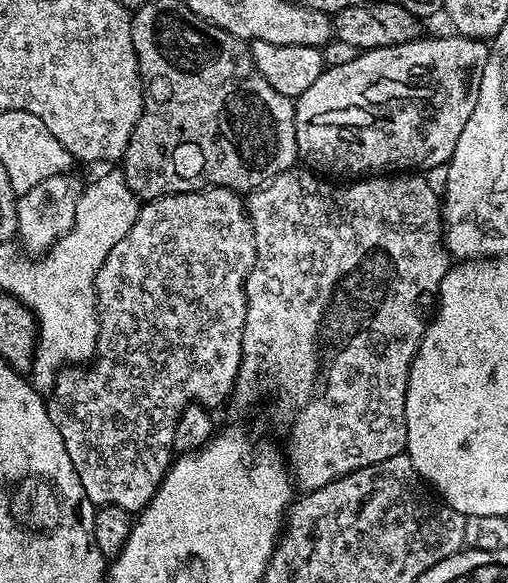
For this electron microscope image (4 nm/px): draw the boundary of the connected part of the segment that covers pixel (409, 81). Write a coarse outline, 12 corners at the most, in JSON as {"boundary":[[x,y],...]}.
{"boundary":[[421,36],[295,98],[307,168],[447,165],[489,46]]}

